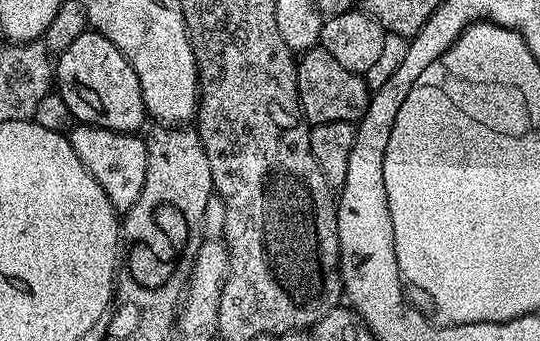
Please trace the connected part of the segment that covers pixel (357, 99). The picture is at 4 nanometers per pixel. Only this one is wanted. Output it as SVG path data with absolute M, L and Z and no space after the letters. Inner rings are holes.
M319 45L301 52L296 63L298 69L298 96L307 123L327 123L328 121L348 121L357 124L368 109L372 91L361 74L357 71L344 69L332 53Z

